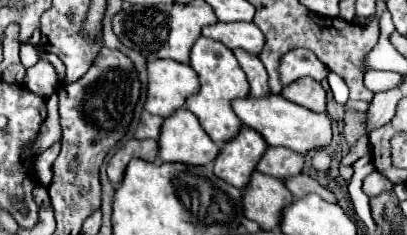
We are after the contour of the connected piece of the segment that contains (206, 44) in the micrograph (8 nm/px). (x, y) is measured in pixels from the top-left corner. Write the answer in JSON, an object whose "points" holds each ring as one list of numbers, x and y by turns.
{"points":[[200,37,194,43,192,55,190,55,190,65,198,71,202,87,200,87,198,95,188,97,188,101,186,101,188,109,200,119,202,129,210,135,212,141,216,141,220,145,232,141,238,135,238,131,242,129,242,121,232,111,232,101,234,99,244,99,244,97,250,95,248,81,246,81,246,77,244,77,244,73,238,65,234,53,222,43,216,43,208,37]]}

